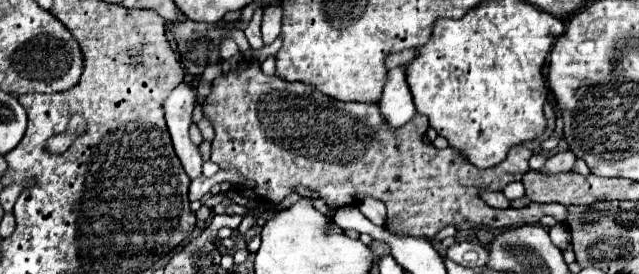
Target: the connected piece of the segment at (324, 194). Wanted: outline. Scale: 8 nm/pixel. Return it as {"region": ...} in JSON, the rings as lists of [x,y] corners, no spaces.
{"region":[[[250,65],[246,69],[240,69],[236,73],[228,73],[228,75],[220,75],[214,79],[212,83],[212,91],[210,95],[206,97],[204,101],[204,115],[212,121],[214,125],[214,131],[216,131],[216,137],[212,141],[212,161],[220,167],[220,169],[236,169],[244,179],[248,181],[254,181],[256,187],[252,187],[252,191],[264,199],[264,201],[272,201],[272,203],[282,203],[288,195],[296,193],[298,187],[306,187],[314,193],[318,193],[318,197],[328,205],[330,213],[334,213],[336,209],[344,207],[344,205],[358,205],[364,197],[374,197],[374,199],[380,199],[386,209],[388,209],[388,215],[386,215],[386,229],[392,233],[392,235],[412,235],[412,237],[422,237],[422,239],[434,239],[436,233],[454,223],[458,229],[474,229],[474,227],[490,227],[490,229],[504,229],[508,227],[510,223],[538,223],[540,219],[528,219],[532,217],[530,213],[502,213],[502,209],[492,209],[488,207],[480,197],[478,197],[478,191],[482,187],[488,187],[492,191],[502,191],[508,183],[512,181],[520,181],[522,175],[528,171],[528,159],[532,157],[532,151],[526,149],[524,145],[514,145],[510,151],[508,151],[508,157],[496,165],[496,167],[490,167],[490,169],[478,169],[476,165],[472,165],[460,151],[447,147],[445,149],[436,149],[432,143],[424,141],[424,135],[426,135],[426,129],[428,129],[428,119],[420,113],[416,113],[416,117],[412,119],[412,123],[406,123],[406,127],[400,127],[400,129],[388,129],[388,125],[384,123],[384,119],[380,117],[380,111],[378,111],[378,105],[372,103],[372,105],[366,105],[366,103],[344,103],[344,101],[338,101],[338,99],[332,99],[328,95],[322,95],[318,93],[314,87],[310,85],[304,85],[304,83],[290,83],[290,81],[284,81],[280,77],[268,77],[260,71],[258,65]]]}

